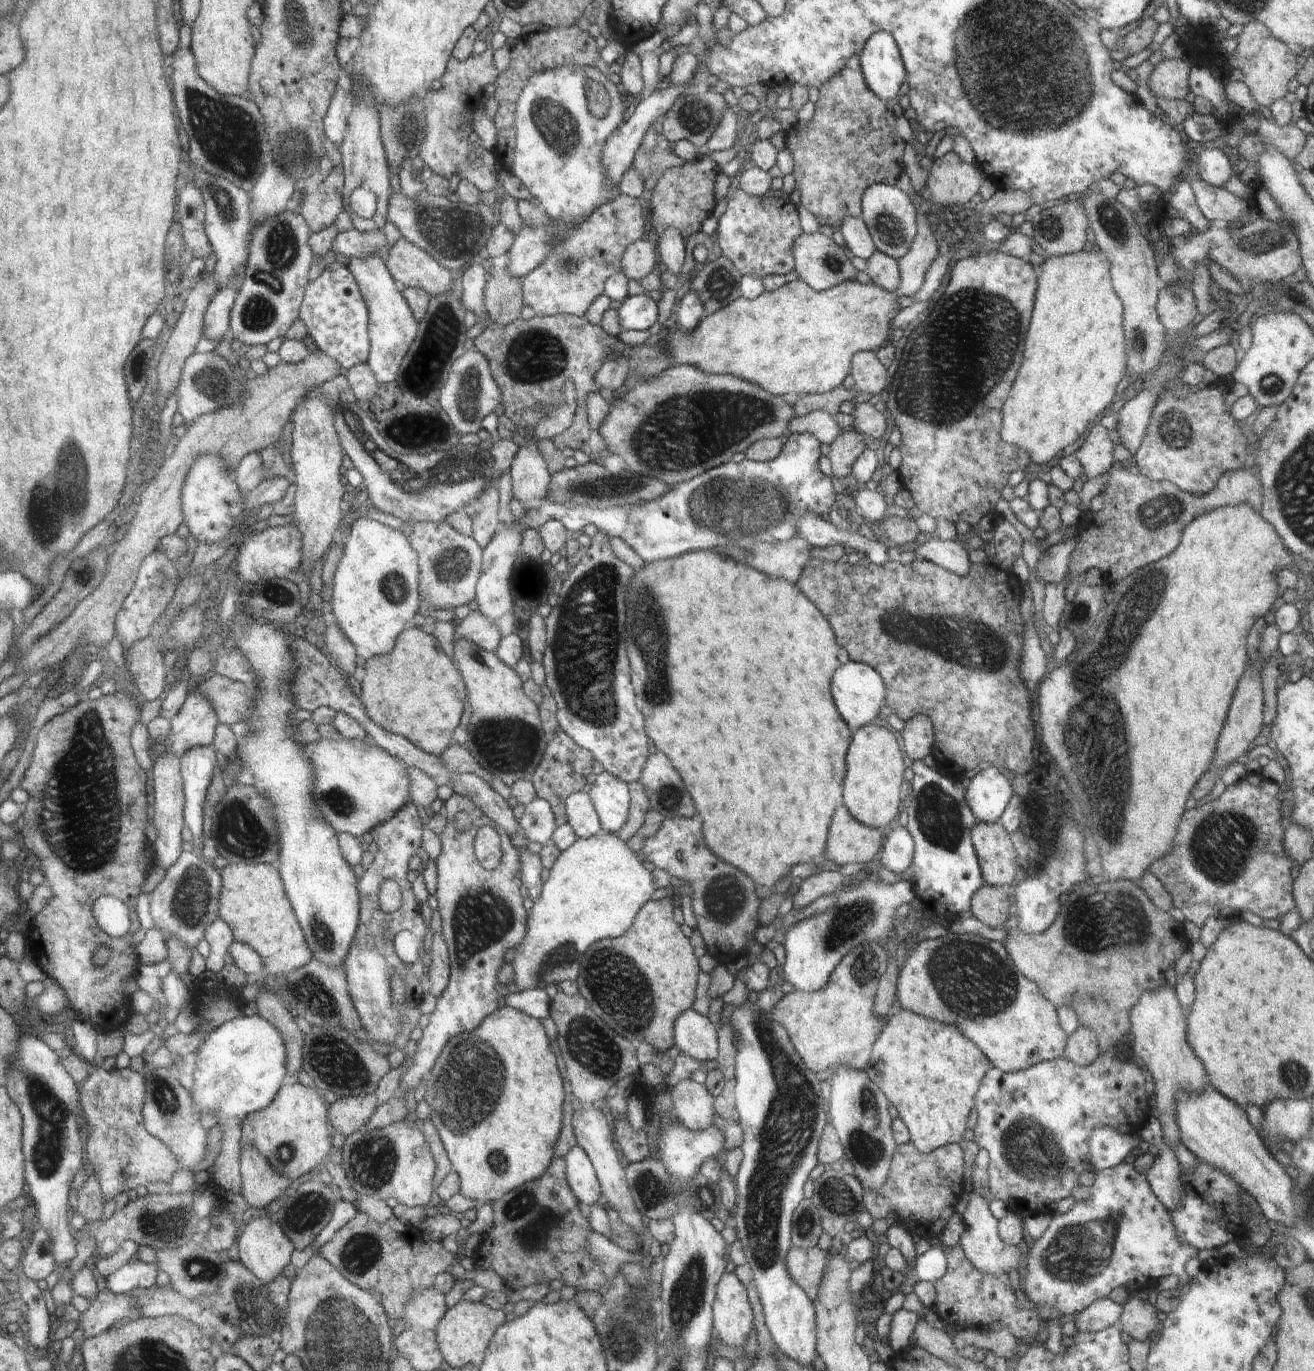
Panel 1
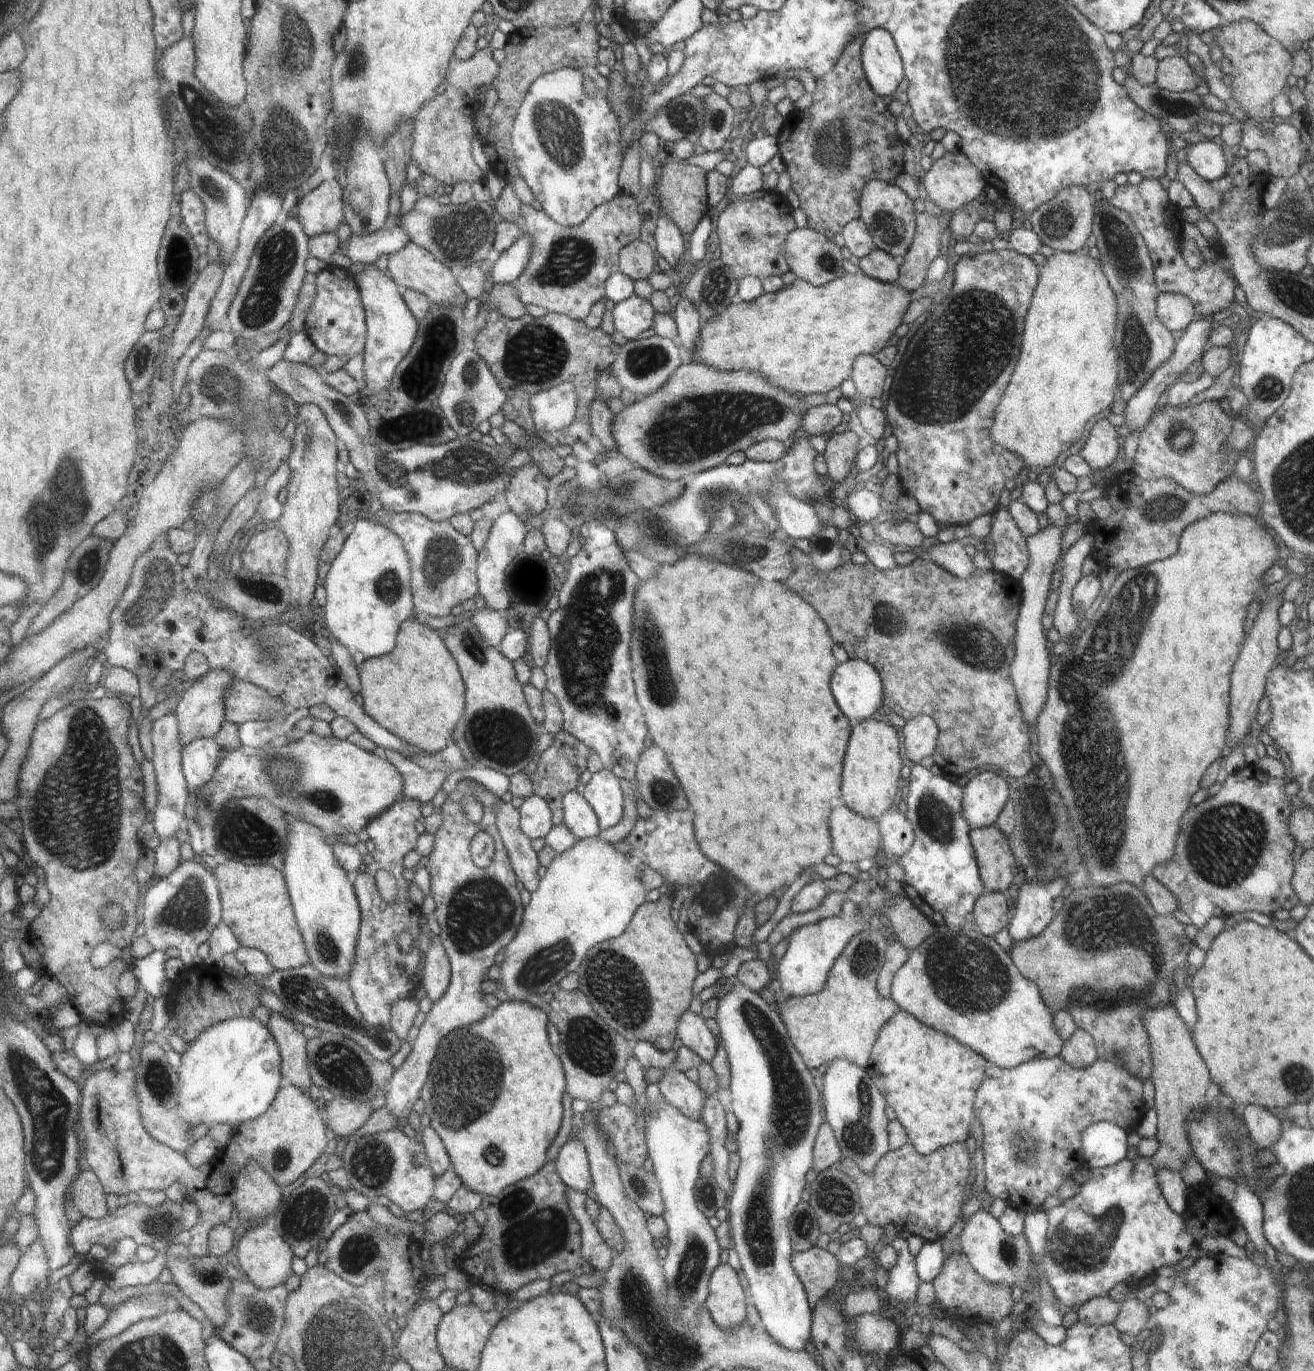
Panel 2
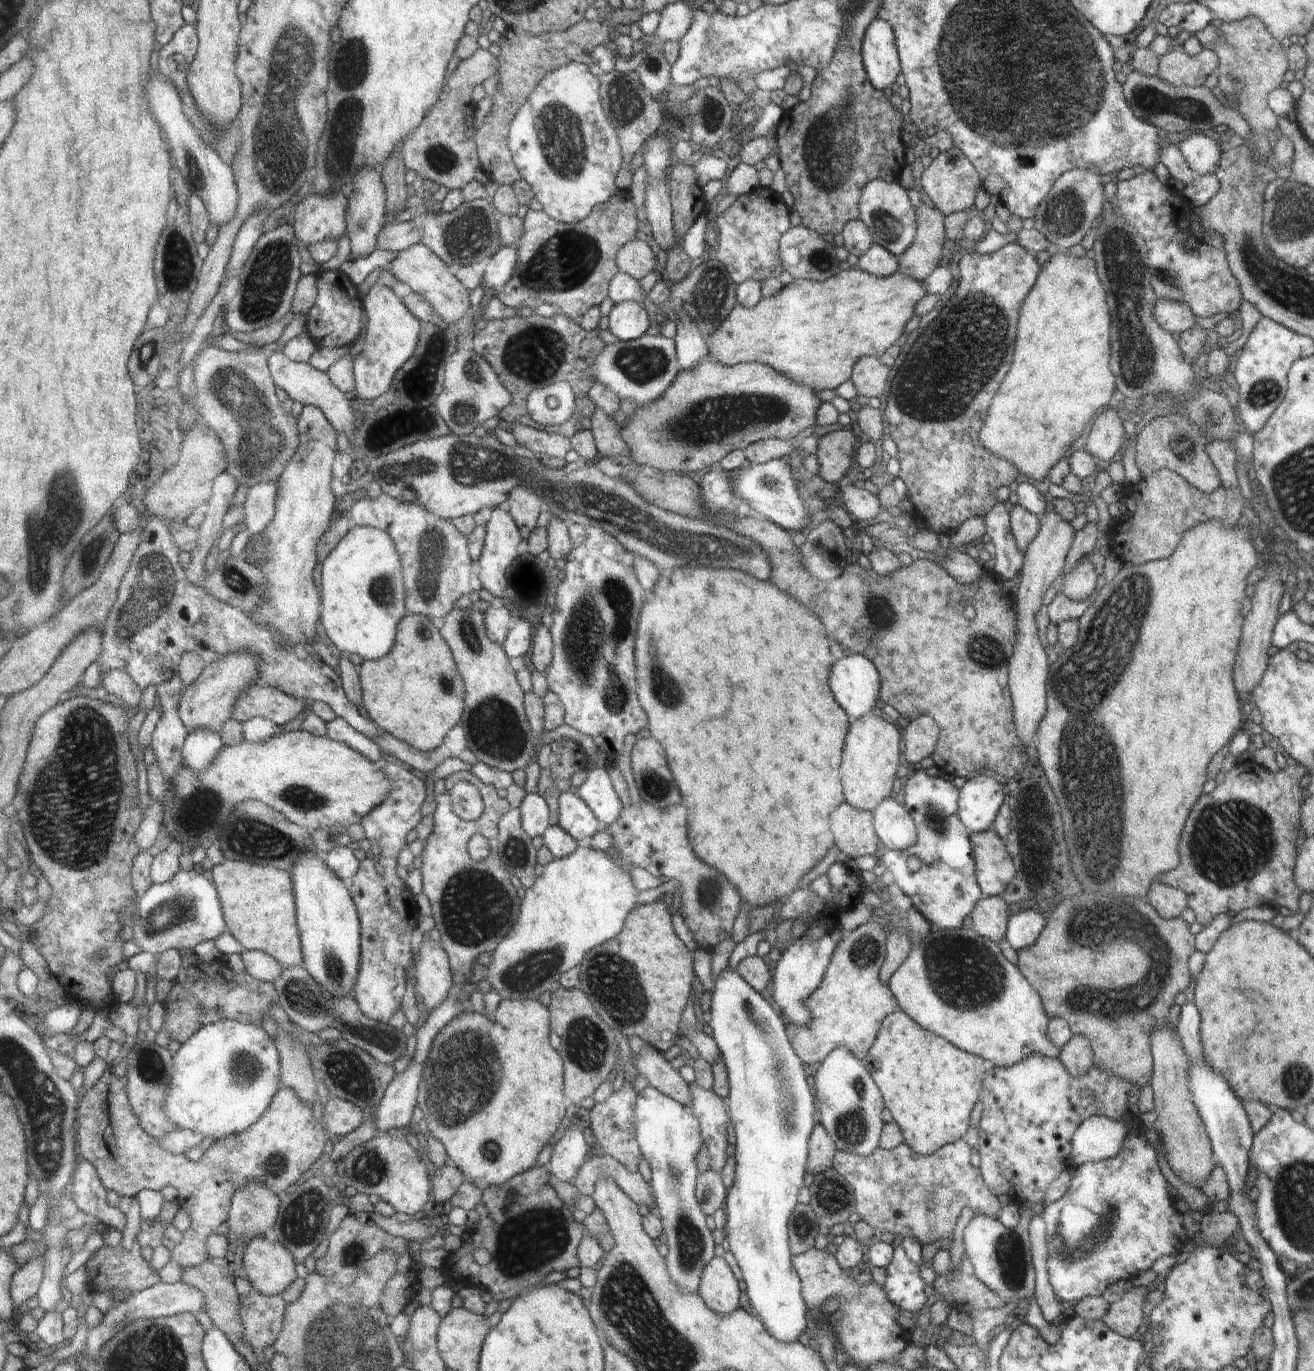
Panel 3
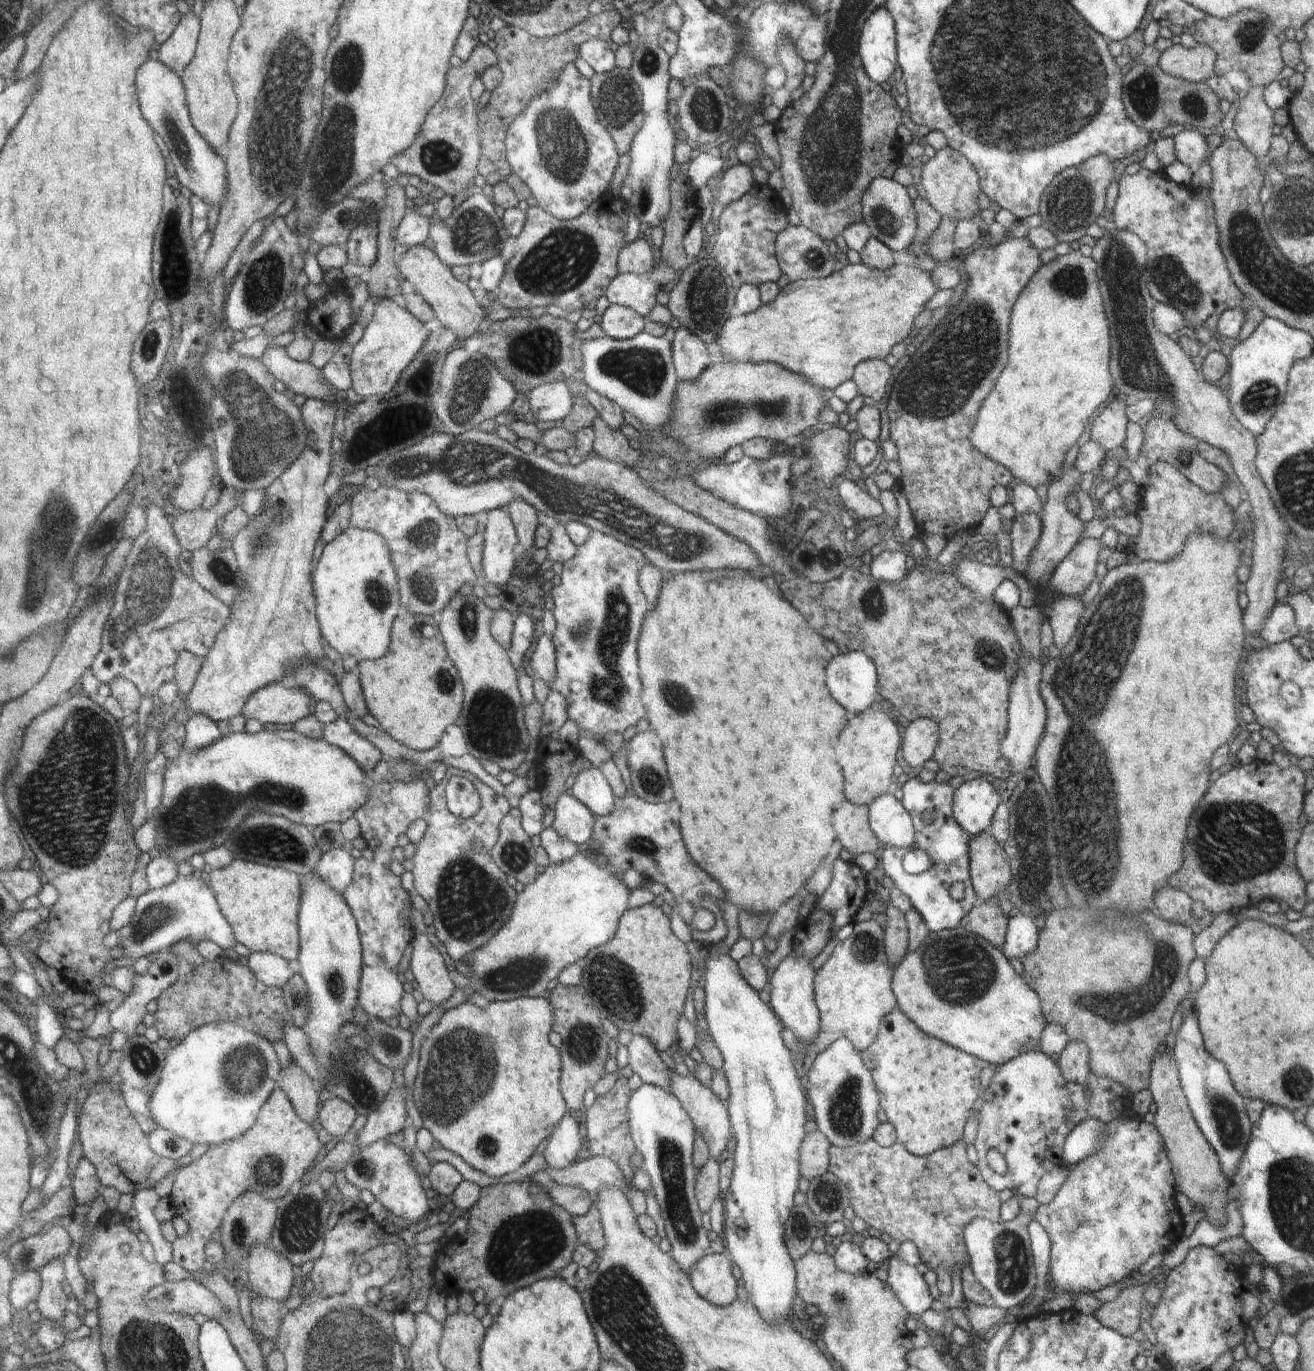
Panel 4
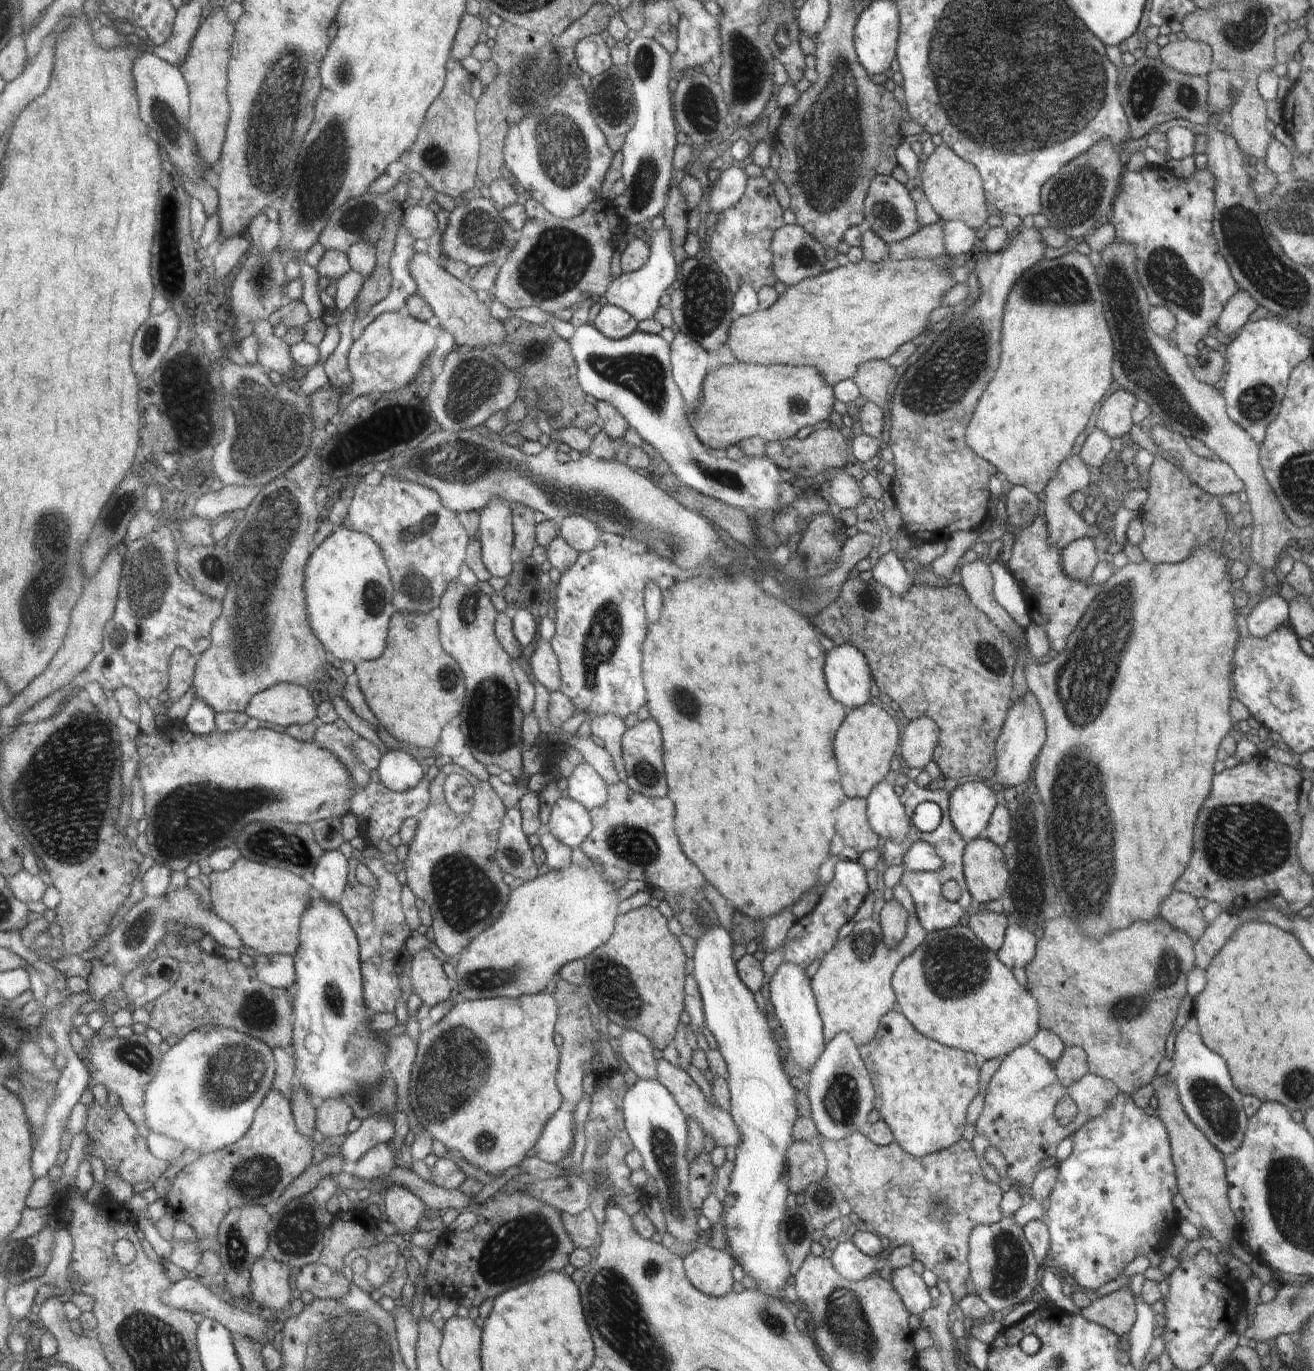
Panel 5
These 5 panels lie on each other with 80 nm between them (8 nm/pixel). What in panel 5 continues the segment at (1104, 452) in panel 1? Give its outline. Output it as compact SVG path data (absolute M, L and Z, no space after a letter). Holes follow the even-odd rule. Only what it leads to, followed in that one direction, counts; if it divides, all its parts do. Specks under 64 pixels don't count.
M1118 389L1117 392L1105 398L1098 410L1096 427L1098 427L1111 440L1122 438L1124 434L1129 434L1132 422L1132 408L1138 399L1126 389Z

